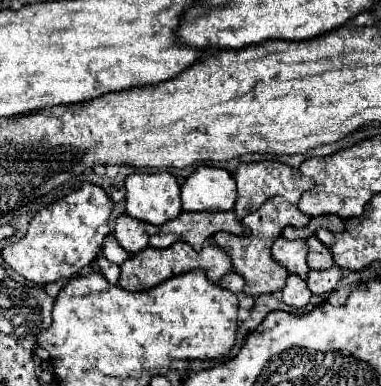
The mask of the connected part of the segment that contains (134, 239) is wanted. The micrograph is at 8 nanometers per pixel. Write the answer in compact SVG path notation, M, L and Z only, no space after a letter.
M121 214L117 220L115 220L115 238L117 242L131 254L137 254L139 250L145 250L149 246L149 236L157 234L157 226L153 224L147 224L147 222L141 222L141 220L135 220L127 214Z

